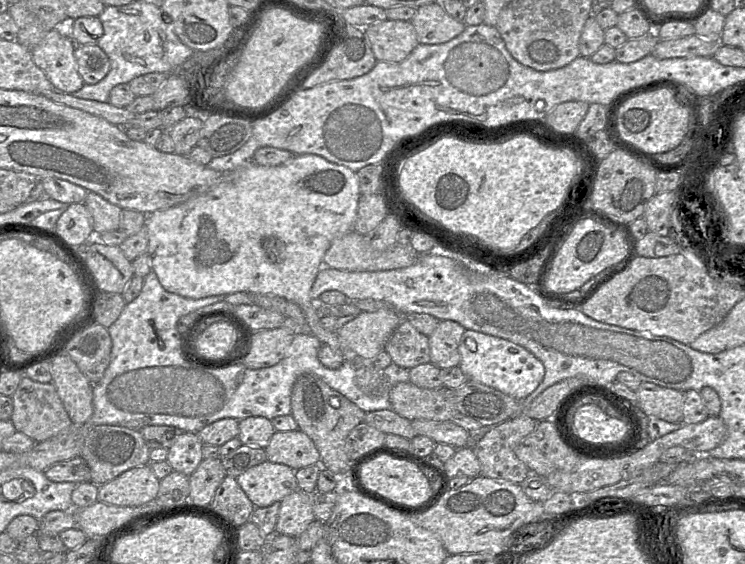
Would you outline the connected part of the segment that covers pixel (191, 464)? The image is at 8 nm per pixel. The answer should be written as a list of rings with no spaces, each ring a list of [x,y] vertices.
[[[183,432],[168,448],[167,461],[172,469],[190,476],[203,460],[204,443],[195,432]]]

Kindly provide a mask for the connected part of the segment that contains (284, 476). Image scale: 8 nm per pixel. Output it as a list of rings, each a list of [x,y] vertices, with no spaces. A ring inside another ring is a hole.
[[[269,460],[258,464],[236,478],[255,508],[268,507],[299,490],[295,470]]]

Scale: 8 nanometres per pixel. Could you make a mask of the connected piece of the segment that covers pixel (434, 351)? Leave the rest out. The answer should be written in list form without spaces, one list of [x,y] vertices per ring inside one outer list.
[[[452,320],[439,321],[428,337],[431,363],[440,369],[459,366],[458,346],[466,329]]]

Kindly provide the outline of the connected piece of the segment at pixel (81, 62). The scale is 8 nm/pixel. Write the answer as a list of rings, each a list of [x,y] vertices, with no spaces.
[[[97,44],[78,45],[74,55],[84,84],[97,84],[110,71],[110,59]]]

